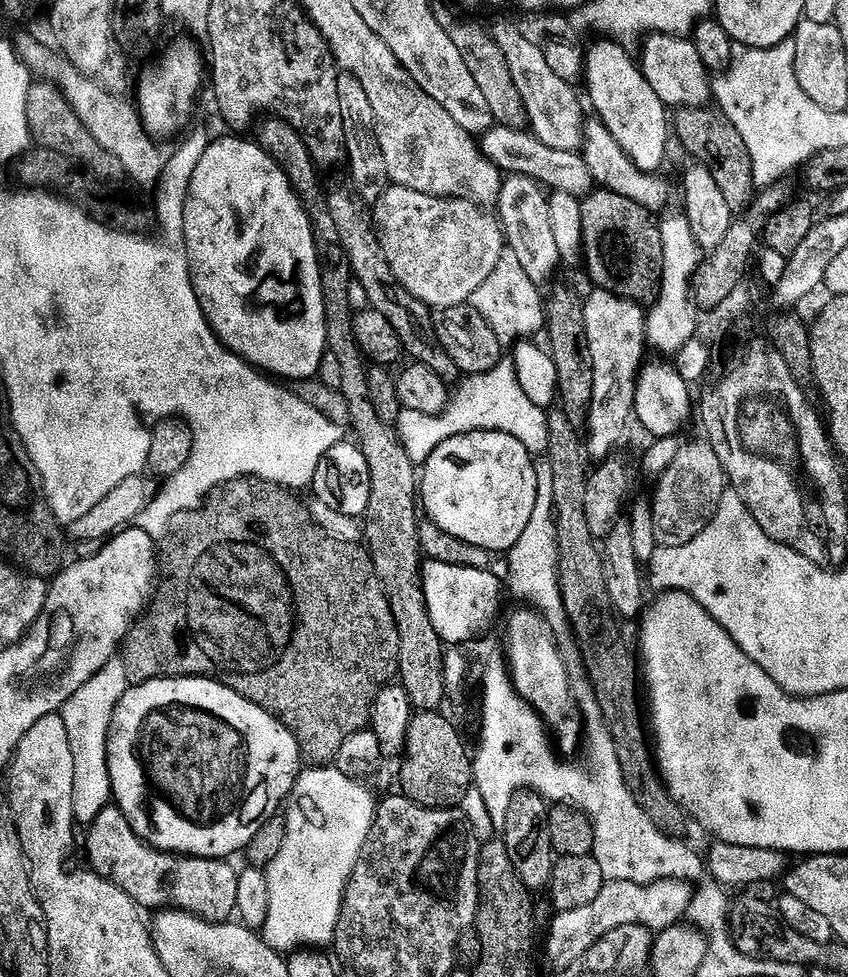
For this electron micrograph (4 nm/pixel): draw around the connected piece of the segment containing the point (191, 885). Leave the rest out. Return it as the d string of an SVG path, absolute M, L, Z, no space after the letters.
M115 806L104 808L87 832L91 871L117 884L130 899L142 902L145 909L171 905L168 904L171 900L192 900L191 907L205 920L228 922L233 919L238 902L238 872L228 865L231 863L161 852L147 844L132 829L123 810Z

